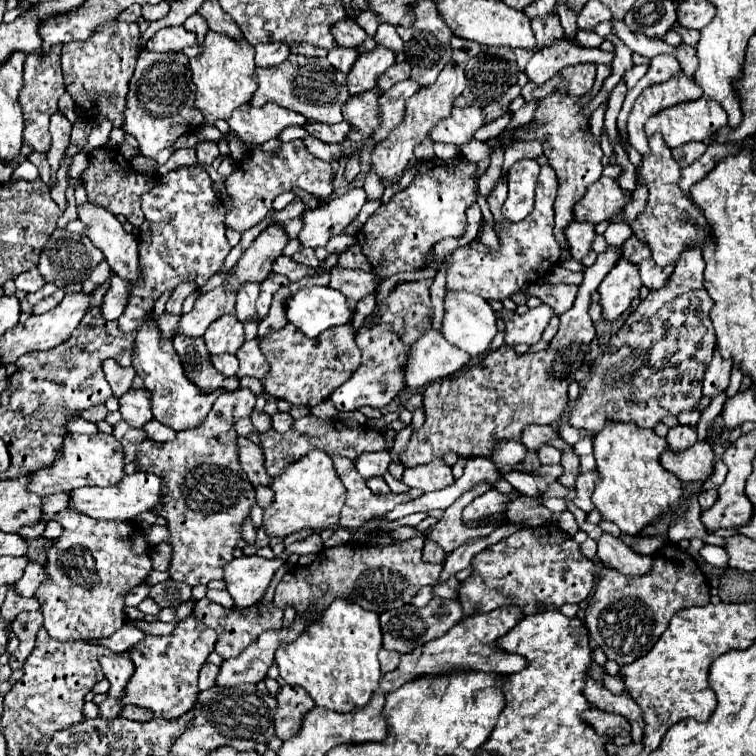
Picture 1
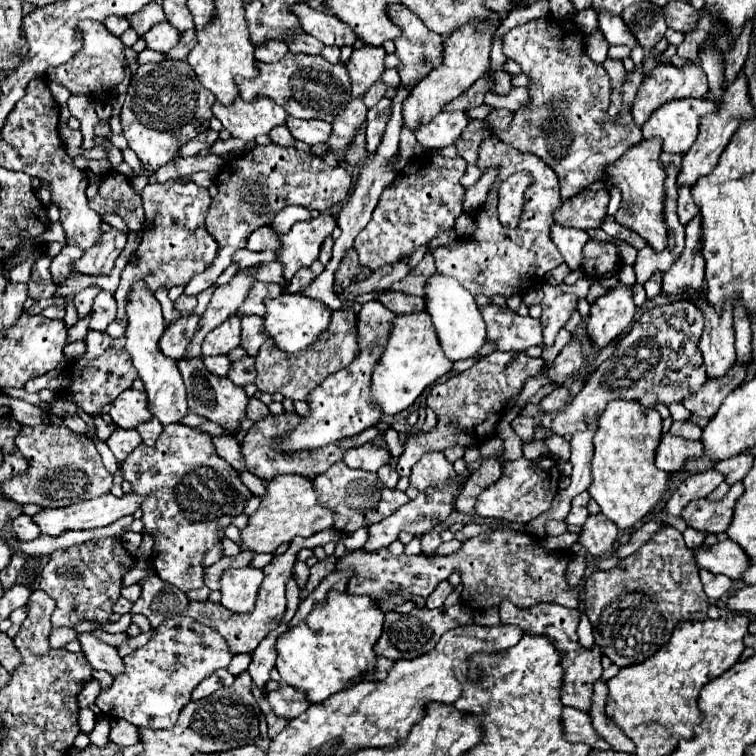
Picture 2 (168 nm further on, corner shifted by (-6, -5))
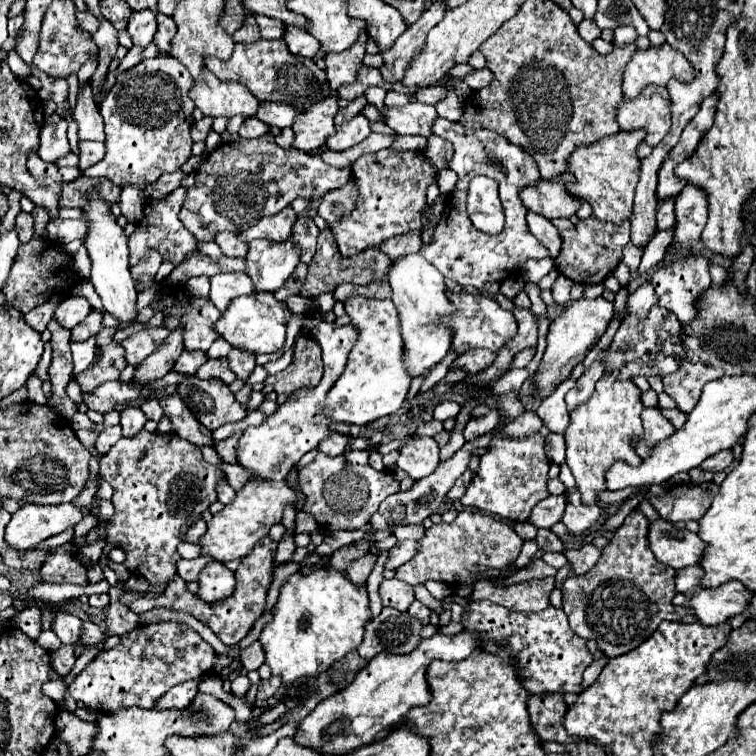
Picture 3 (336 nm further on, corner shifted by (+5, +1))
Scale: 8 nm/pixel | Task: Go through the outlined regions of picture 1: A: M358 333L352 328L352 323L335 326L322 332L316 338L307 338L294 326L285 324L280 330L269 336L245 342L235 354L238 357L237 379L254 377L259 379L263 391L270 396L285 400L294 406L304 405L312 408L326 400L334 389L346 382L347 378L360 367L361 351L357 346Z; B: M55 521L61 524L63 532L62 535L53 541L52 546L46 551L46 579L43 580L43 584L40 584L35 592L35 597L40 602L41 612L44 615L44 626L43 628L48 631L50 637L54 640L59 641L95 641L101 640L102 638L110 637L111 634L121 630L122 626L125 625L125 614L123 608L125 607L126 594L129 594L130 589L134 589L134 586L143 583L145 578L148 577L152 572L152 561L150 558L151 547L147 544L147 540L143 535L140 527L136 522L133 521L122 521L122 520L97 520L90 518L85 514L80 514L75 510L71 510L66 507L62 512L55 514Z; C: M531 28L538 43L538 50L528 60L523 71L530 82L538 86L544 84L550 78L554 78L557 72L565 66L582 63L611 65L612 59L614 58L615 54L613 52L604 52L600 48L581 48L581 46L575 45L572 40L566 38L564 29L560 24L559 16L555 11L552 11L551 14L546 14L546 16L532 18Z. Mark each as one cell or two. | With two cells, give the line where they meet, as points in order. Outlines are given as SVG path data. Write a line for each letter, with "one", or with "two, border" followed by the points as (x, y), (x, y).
A: two, border (257, 339), (258, 347), (269, 366), (266, 373), (259, 379)
B: one
C: two, border (565, 38), (541, 47), (538, 50)

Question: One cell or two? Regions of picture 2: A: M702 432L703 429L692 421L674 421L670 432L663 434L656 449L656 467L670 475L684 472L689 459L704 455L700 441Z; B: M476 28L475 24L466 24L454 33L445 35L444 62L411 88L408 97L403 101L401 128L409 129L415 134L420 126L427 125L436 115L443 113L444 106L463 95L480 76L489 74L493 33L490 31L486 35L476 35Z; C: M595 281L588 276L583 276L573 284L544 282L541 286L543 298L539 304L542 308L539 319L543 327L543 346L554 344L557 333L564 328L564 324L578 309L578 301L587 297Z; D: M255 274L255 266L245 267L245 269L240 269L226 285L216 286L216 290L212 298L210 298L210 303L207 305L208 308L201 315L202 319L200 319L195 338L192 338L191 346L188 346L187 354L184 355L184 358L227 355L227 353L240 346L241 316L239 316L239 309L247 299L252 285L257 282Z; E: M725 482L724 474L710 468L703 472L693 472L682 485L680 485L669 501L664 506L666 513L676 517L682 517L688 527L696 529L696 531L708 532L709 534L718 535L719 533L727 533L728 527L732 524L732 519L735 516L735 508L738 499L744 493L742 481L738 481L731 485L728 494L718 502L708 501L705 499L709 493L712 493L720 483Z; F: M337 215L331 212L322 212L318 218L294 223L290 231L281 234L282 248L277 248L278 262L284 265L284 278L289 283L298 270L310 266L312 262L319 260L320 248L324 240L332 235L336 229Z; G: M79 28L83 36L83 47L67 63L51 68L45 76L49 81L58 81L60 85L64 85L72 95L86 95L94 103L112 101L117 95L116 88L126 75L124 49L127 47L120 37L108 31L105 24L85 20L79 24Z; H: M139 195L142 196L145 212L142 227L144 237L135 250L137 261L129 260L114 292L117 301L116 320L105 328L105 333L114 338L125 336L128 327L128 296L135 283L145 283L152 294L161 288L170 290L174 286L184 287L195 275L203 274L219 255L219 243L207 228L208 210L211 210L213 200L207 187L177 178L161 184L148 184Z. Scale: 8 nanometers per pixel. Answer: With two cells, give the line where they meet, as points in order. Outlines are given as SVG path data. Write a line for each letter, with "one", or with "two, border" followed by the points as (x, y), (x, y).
A: two, border (668, 432), (676, 436), (699, 441)
B: one
C: one
D: two, border (238, 316), (233, 314), (226, 318), (203, 338), (200, 348), (201, 355)
E: two, border (704, 499), (697, 498), (690, 501), (682, 509), (681, 516)
F: one
G: one
H: one

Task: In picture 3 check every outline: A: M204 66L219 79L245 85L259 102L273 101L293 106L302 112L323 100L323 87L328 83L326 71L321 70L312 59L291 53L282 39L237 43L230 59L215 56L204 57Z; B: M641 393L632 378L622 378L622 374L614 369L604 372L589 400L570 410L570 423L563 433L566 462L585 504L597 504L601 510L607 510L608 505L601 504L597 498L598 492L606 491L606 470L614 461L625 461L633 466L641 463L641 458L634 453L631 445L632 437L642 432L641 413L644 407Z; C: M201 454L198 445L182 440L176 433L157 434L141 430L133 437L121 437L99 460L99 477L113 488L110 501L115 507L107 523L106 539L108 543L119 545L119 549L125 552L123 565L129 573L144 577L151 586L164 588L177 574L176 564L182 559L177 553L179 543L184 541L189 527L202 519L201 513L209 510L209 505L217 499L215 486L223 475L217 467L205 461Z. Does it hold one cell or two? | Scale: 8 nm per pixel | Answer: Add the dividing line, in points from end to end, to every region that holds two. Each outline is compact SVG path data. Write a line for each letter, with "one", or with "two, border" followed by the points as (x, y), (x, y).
A: one
B: one
C: one

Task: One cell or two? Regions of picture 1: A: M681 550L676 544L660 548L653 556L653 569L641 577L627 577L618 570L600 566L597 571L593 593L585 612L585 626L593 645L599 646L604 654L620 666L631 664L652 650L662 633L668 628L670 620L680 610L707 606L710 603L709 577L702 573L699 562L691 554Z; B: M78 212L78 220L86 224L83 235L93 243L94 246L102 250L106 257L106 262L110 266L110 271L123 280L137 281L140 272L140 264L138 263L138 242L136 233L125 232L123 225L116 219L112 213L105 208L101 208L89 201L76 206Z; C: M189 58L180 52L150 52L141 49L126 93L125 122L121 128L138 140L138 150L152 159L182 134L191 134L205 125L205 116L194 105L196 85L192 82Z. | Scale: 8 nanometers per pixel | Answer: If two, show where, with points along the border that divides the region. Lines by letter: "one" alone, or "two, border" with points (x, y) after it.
A: one
B: one
C: one

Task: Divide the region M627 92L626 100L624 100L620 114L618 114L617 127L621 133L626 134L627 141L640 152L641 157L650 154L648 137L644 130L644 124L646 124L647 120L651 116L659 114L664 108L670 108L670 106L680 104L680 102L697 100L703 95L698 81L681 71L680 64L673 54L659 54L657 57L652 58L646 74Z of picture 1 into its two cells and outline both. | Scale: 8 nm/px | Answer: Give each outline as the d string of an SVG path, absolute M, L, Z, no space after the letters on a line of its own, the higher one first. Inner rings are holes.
M659 54L657 57L652 58L646 74L636 82L636 85L633 88L630 88L630 90L627 91L626 100L623 102L624 104L622 105L622 109L620 110L617 119L617 127L620 129L621 133L627 133L628 116L632 110L634 101L642 91L645 91L648 86L666 82L666 80L669 80L678 72L681 72L681 67L673 54Z
M678 72L666 82L648 86L645 91L636 98L630 115L627 119L627 141L640 152L641 157L650 154L648 137L645 134L644 124L651 116L655 116L674 104L697 100L701 98L703 91L698 81Z

